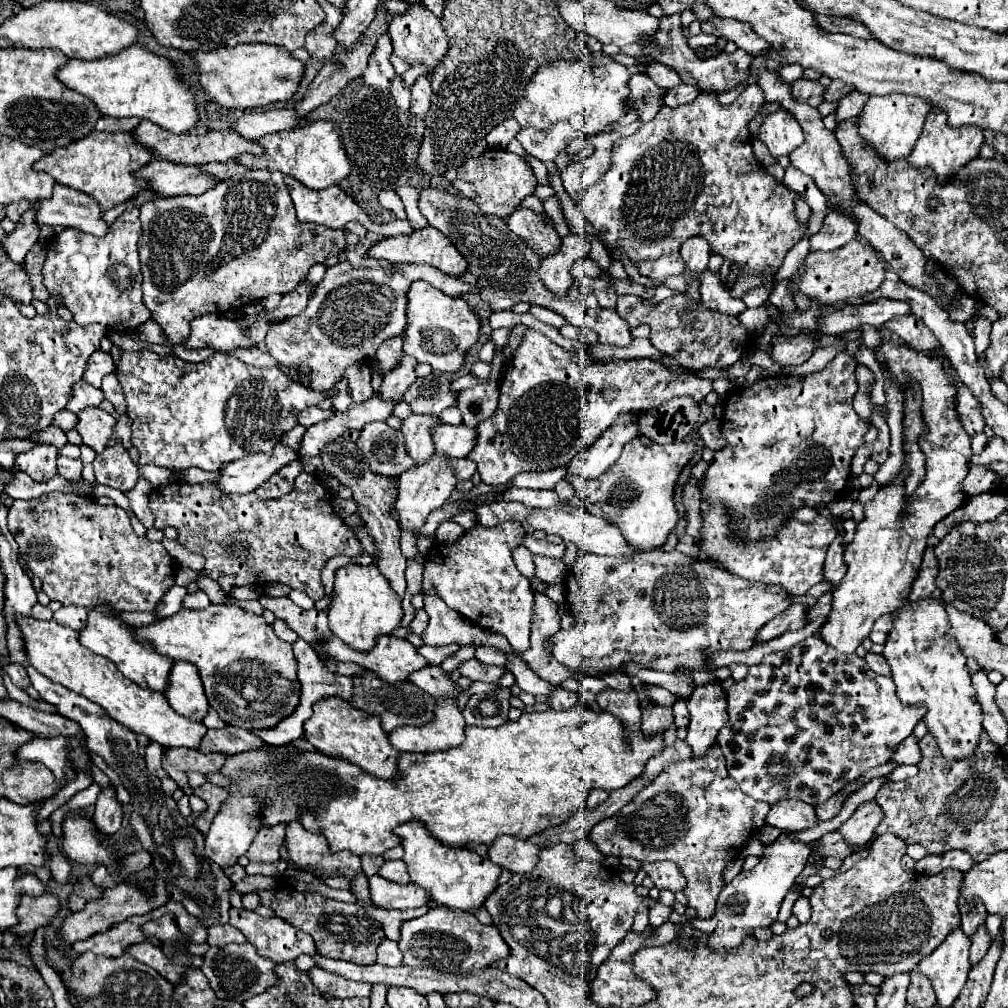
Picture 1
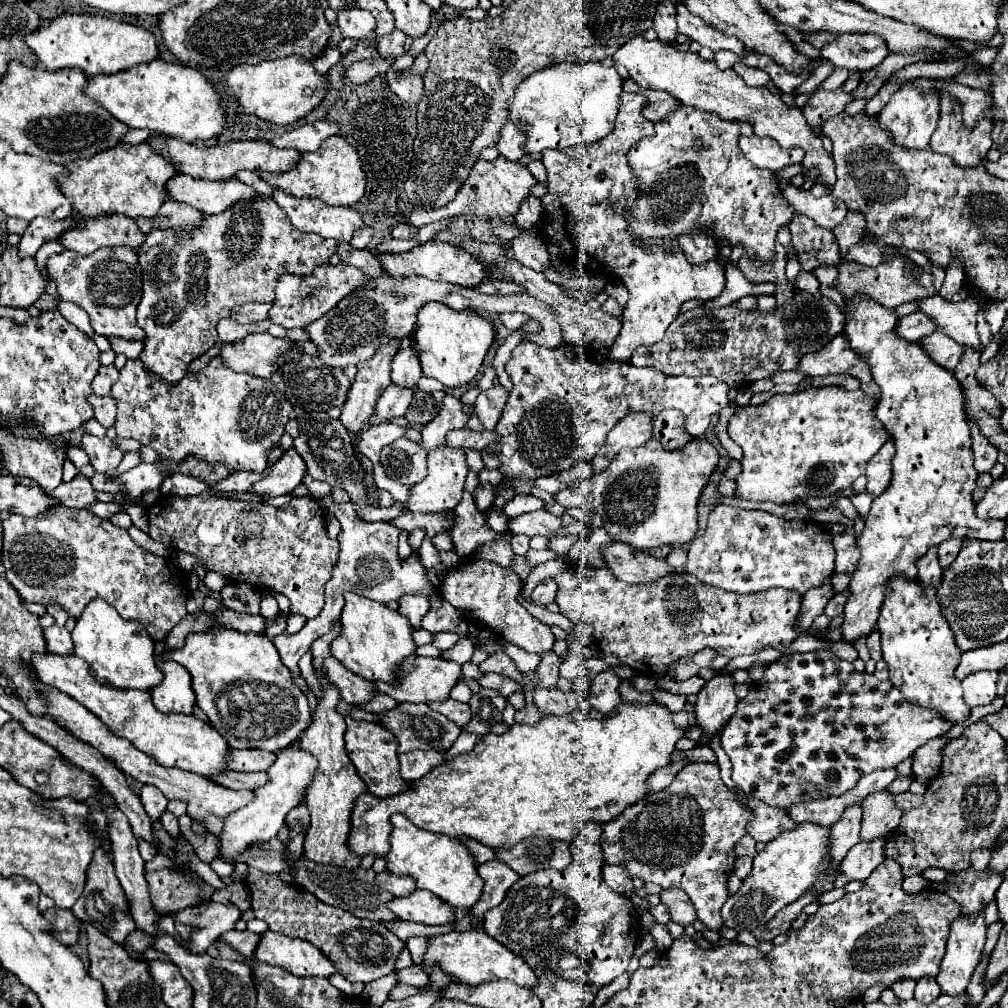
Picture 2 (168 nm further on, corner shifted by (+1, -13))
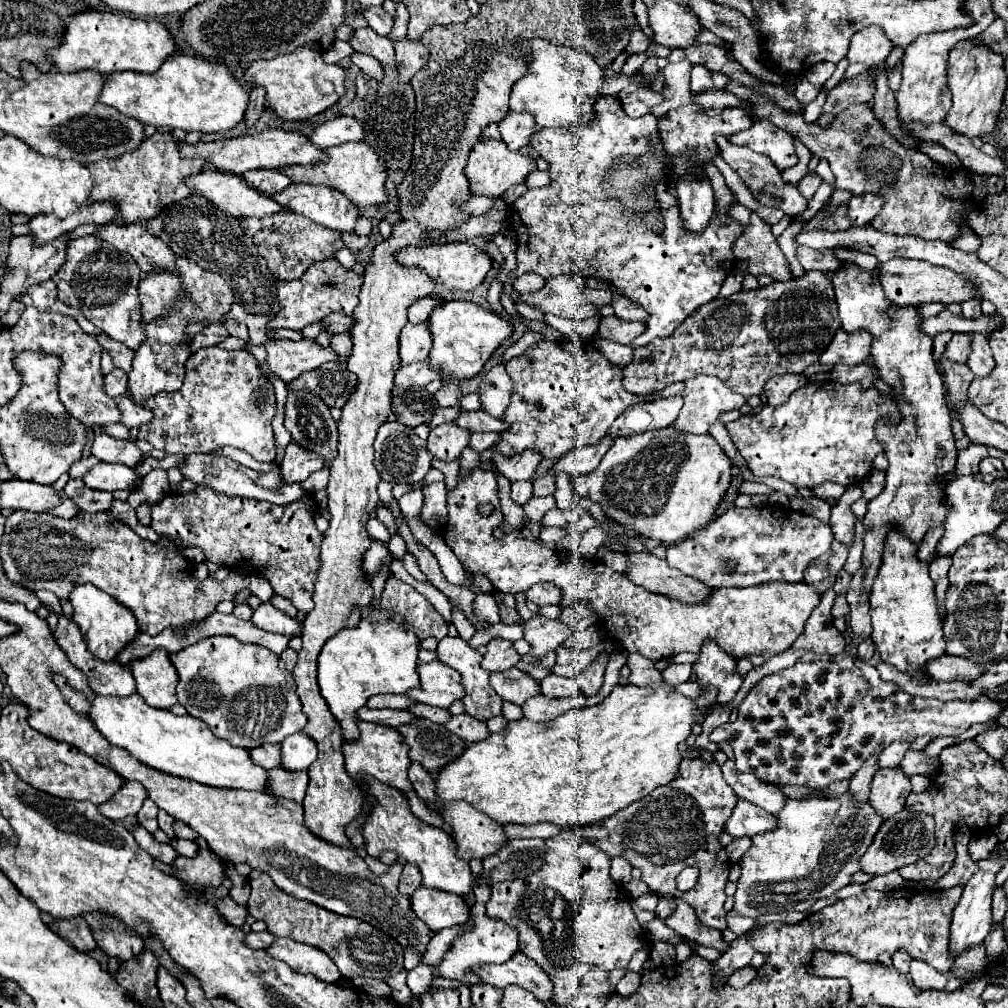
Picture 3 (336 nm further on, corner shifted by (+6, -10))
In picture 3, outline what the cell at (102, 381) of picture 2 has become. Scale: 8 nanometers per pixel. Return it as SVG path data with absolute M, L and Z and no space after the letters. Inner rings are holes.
M114 368L106 378L104 378L104 390L110 398L124 396L128 390L128 374L122 372L120 368Z

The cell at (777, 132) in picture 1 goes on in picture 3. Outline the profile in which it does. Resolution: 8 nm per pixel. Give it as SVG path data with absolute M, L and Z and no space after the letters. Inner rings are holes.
M758 120L752 128L734 134L730 142L768 156L780 170L786 170L798 162L792 136L766 120Z

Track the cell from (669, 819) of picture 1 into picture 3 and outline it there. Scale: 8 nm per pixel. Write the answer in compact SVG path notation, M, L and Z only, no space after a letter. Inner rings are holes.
M684 758L680 764L678 778L672 780L672 784L656 788L646 798L630 804L622 812L616 812L616 816L610 816L608 820L604 820L604 824L592 824L592 828L574 828L574 830L580 832L580 836L584 836L590 844L594 844L602 852L606 852L610 858L622 856L632 866L640 868L642 870L642 882L652 892L674 896L674 898L684 898L686 904L690 904L696 910L698 918L704 924L718 928L718 930L724 930L726 928L726 910L724 910L726 894L724 894L724 888L728 882L730 862L728 862L726 850L718 842L718 834L724 830L724 824L730 818L736 802L738 802L738 796L722 778L722 770L716 762L706 762L702 758ZM688 866L696 866L700 870L700 878L698 878L698 884L690 892L680 894L680 890L676 888L676 876L678 876L678 872L682 872Z

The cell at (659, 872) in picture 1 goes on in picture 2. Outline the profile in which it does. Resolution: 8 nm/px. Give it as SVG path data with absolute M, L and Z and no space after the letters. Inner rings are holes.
M665 889L661 895L661 903L669 909L669 915L675 923L679 925L689 925L697 919L693 903L689 899L689 895L685 895L685 891L681 889Z

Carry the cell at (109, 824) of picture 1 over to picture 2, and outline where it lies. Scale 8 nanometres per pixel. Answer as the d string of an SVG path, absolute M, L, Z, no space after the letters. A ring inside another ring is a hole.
M97 847L97 851L93 853L93 863L89 865L87 871L87 883L85 889L81 893L81 897L77 899L77 903L71 907L73 915L85 923L91 923L95 929L103 931L107 937L111 937L115 943L123 943L125 937L135 929L135 921L131 919L131 915L127 913L127 899L125 893L121 891L119 879L115 875L115 865L109 859L109 853L105 847Z

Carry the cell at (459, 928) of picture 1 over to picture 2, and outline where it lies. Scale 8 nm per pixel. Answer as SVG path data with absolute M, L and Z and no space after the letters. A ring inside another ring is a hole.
M471 929L471 931L451 931L445 935L431 937L427 943L427 951L423 955L423 963L419 965L421 971L429 975L429 967L433 963L441 963L441 969L445 975L453 975L453 979L461 979L463 983L487 983L487 981L499 981L509 979L521 987L533 987L537 983L533 969L517 955L513 955L507 947L497 943L493 937L489 937L483 929Z

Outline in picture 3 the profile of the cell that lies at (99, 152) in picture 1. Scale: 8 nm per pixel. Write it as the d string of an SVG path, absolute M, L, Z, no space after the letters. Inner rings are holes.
M156 132L154 136L146 138L138 150L124 154L114 160L100 160L92 164L90 172L94 176L94 188L90 202L104 202L116 200L118 212L122 214L126 224L140 224L142 220L152 220L158 212L182 198L192 194L186 188L186 178L200 172L204 168L204 160L182 158L178 140L170 132Z

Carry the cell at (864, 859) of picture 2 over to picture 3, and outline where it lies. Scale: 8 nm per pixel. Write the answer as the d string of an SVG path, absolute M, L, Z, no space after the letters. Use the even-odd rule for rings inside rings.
M902 810L882 824L872 846L862 856L860 866L868 874L888 874L888 872L900 870L908 864L914 864L916 860L922 860L924 856L928 856L928 852L932 852L934 846L936 846L936 836L934 836L932 816L912 812L912 810Z

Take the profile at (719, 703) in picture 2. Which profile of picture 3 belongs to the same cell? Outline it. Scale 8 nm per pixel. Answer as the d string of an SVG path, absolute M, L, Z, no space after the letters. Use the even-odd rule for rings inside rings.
M706 640L698 660L694 662L694 674L700 686L716 686L720 690L718 704L728 704L742 684L742 676L736 670L736 658L724 652L714 640Z

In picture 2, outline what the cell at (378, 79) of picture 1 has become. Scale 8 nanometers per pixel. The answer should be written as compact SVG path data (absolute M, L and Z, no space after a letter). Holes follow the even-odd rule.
M395 29L391 35L383 37L383 39L377 43L379 57L383 57L383 59L391 59L391 57L397 59L397 57L401 57L401 55L405 53L403 45L405 45L405 35L403 35L399 29Z

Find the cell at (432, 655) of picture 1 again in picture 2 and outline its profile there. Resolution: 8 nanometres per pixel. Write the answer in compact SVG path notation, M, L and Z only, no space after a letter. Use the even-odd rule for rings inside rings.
M461 637L459 643L455 643L451 649L441 653L441 659L465 665L471 659L471 655L473 655L473 641L469 637Z

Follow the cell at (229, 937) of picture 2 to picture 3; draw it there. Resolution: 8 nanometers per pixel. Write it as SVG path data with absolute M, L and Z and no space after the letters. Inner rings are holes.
M250 932L246 934L246 944L252 946L254 950L258 948L268 948L276 938L270 932Z

